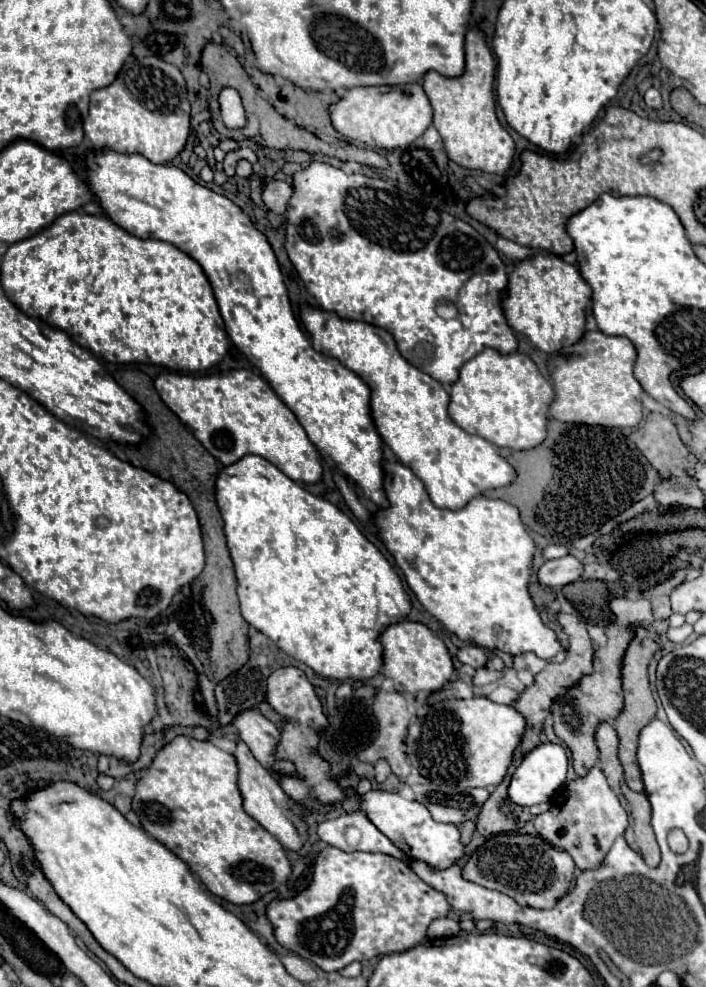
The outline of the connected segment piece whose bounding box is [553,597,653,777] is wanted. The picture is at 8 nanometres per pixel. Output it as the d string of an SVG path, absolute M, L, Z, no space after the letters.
M611 599L611 611L615 613L613 625L607 627L607 645L595 651L595 673L583 677L583 681L567 693L567 697L559 697L553 705L553 721L555 735L563 739L573 757L573 769L579 777L585 777L591 767L599 761L599 749L595 743L595 731L603 721L613 721L623 711L623 689L621 689L621 667L623 655L633 639L633 627L645 627L653 623L651 603L647 599Z

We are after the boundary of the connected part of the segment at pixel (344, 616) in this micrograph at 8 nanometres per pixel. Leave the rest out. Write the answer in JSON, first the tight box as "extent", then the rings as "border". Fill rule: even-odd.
{"extent":[217,455,411,681],"border":[[[247,455],[241,461],[237,461],[235,465],[229,465],[219,473],[219,477],[217,477],[217,505],[219,505],[223,521],[225,521],[223,529],[225,529],[227,545],[231,551],[231,559],[235,563],[235,573],[237,573],[237,581],[239,581],[237,593],[239,593],[239,603],[241,603],[241,615],[245,617],[245,621],[251,623],[263,635],[267,635],[271,641],[275,641],[287,655],[309,665],[321,677],[327,677],[333,681],[345,681],[345,679],[367,681],[367,679],[379,675],[383,669],[383,645],[381,645],[379,637],[389,625],[395,625],[395,623],[401,623],[407,619],[407,615],[411,613],[411,597],[405,593],[403,583],[401,583],[399,575],[395,573],[393,565],[357,529],[357,525],[343,511],[339,511],[333,503],[305,491],[295,481],[291,481],[281,469],[277,469],[275,465],[271,465],[269,461],[265,461],[263,457],[257,457],[257,455]]]}

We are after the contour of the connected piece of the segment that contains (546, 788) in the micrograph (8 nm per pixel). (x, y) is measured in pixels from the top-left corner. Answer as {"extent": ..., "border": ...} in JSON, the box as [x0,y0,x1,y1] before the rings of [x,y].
{"extent":[509,743,567,807],"border":[[[543,743],[529,755],[525,755],[523,763],[517,767],[511,785],[509,785],[509,797],[513,803],[521,807],[539,805],[543,801],[555,799],[565,789],[565,777],[567,777],[567,753],[561,745],[555,743]]]}

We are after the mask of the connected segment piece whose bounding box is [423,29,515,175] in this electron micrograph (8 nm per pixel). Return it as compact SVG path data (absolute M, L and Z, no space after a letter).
M473 29L467 33L465 59L467 67L461 77L447 79L435 71L429 71L423 77L423 91L427 93L435 113L433 127L439 131L451 161L455 161L463 169L479 169L483 173L505 175L513 165L515 143L495 115L493 83L497 65L483 33Z

